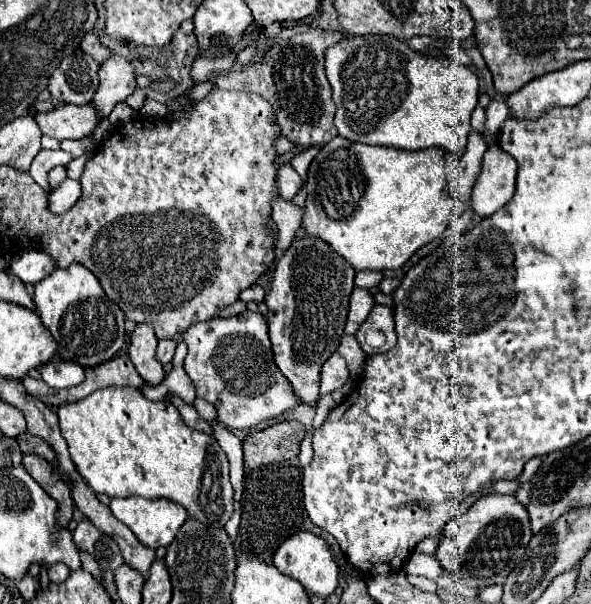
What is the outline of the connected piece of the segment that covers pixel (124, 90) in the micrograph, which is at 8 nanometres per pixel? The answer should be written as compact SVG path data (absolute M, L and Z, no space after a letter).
M112 54L100 64L98 78L100 84L92 98L92 106L96 108L100 118L108 118L112 108L134 92L134 68L126 58Z

